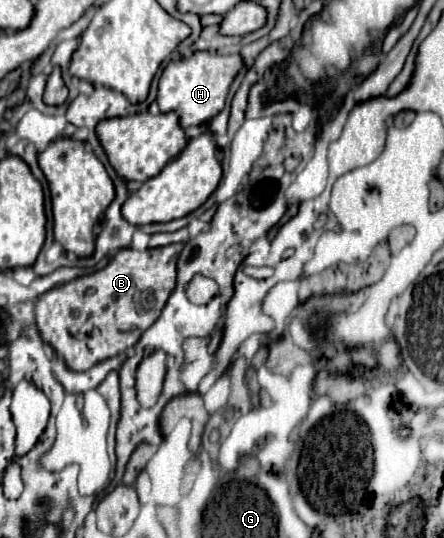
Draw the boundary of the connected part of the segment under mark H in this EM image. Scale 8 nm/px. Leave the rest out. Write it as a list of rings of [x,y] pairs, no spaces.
[[[195,51],[189,59],[173,59],[163,69],[155,101],[161,111],[175,111],[179,115],[181,127],[203,125],[223,109],[231,81],[241,67],[243,59],[239,53],[219,55],[209,51]]]

